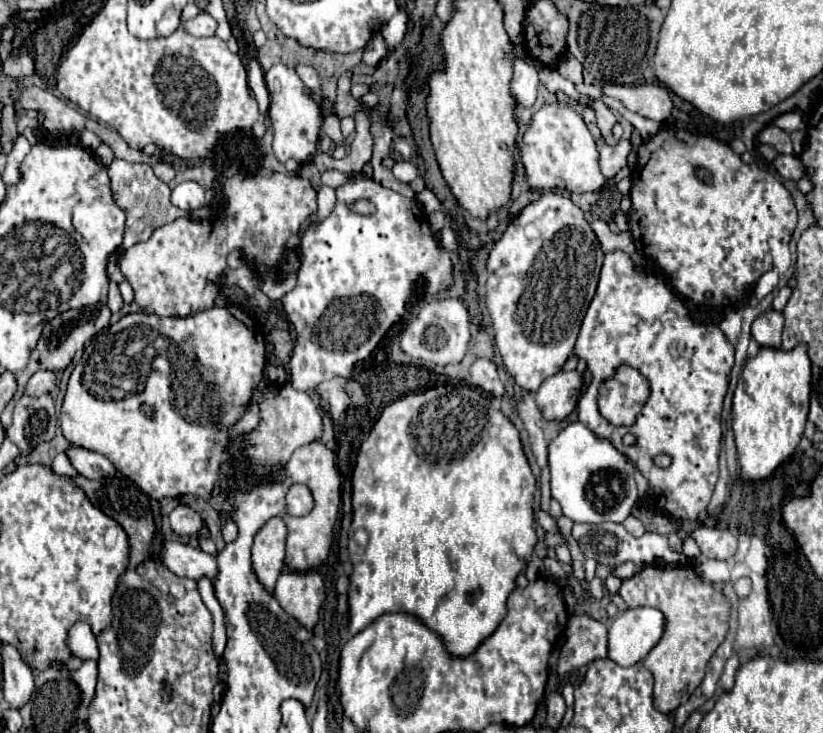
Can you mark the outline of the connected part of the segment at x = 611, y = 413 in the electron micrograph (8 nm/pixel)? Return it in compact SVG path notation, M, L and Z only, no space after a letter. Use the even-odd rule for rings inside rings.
M620 367L618 373L600 387L600 415L612 425L632 427L648 395L648 381L636 369Z

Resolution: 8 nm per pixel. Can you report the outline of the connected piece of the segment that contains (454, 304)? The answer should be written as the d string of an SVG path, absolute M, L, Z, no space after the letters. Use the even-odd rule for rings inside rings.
M436 299L420 309L420 313L410 319L402 331L400 347L406 355L426 359L438 365L460 363L466 355L466 347L470 341L470 317L462 301L458 299ZM436 319L436 321L430 321Z

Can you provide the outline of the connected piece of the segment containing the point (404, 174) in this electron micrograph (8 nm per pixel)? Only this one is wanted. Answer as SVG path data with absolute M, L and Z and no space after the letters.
M398 161L398 163L392 167L392 173L394 173L394 177L396 177L398 181L404 181L404 183L410 183L410 181L414 181L416 177L420 177L418 167L416 167L414 163L410 163L410 161Z

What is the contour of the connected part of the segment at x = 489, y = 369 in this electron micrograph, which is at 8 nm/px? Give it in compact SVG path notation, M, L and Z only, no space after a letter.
M476 359L474 361L474 365L470 367L470 383L494 397L504 395L504 385L500 381L494 361L490 361L490 359Z

